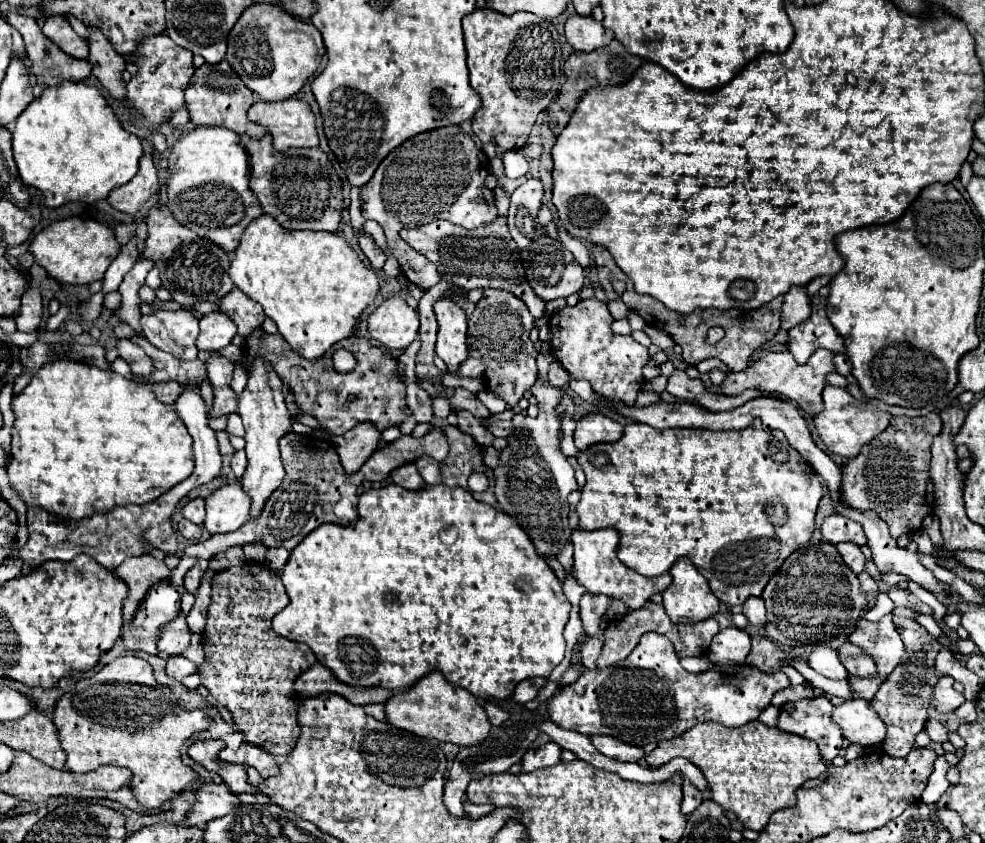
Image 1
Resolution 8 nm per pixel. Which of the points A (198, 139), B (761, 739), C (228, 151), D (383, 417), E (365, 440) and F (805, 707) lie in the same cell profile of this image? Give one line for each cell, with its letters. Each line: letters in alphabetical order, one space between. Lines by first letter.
A C
B
D
E
F

